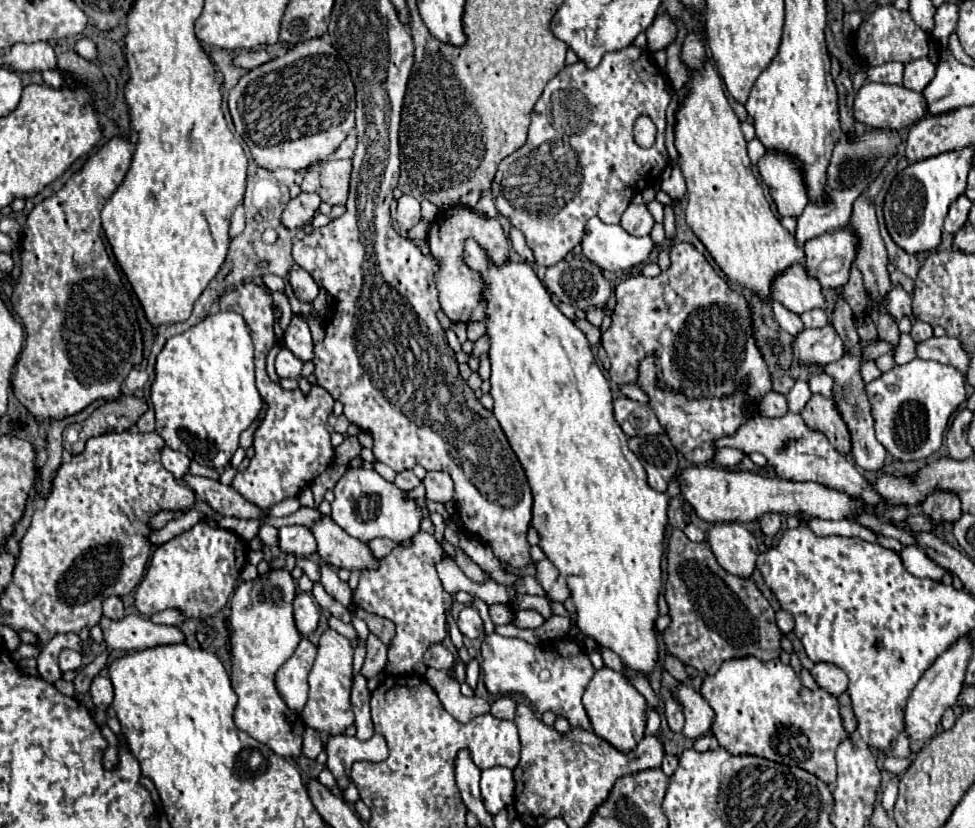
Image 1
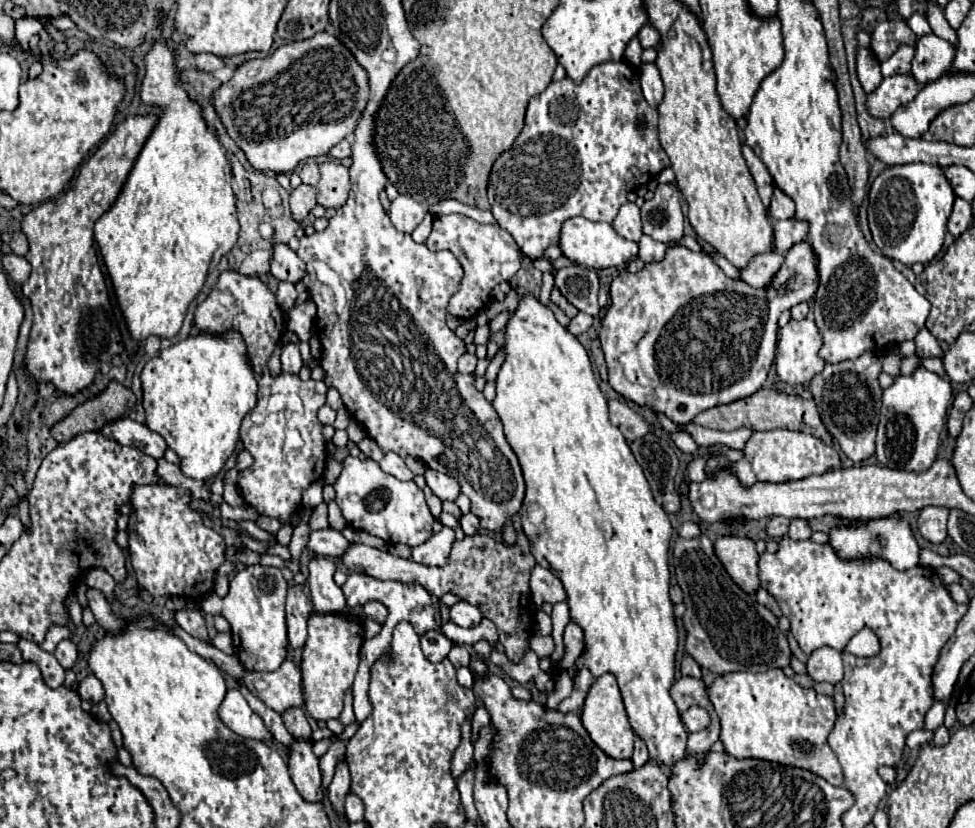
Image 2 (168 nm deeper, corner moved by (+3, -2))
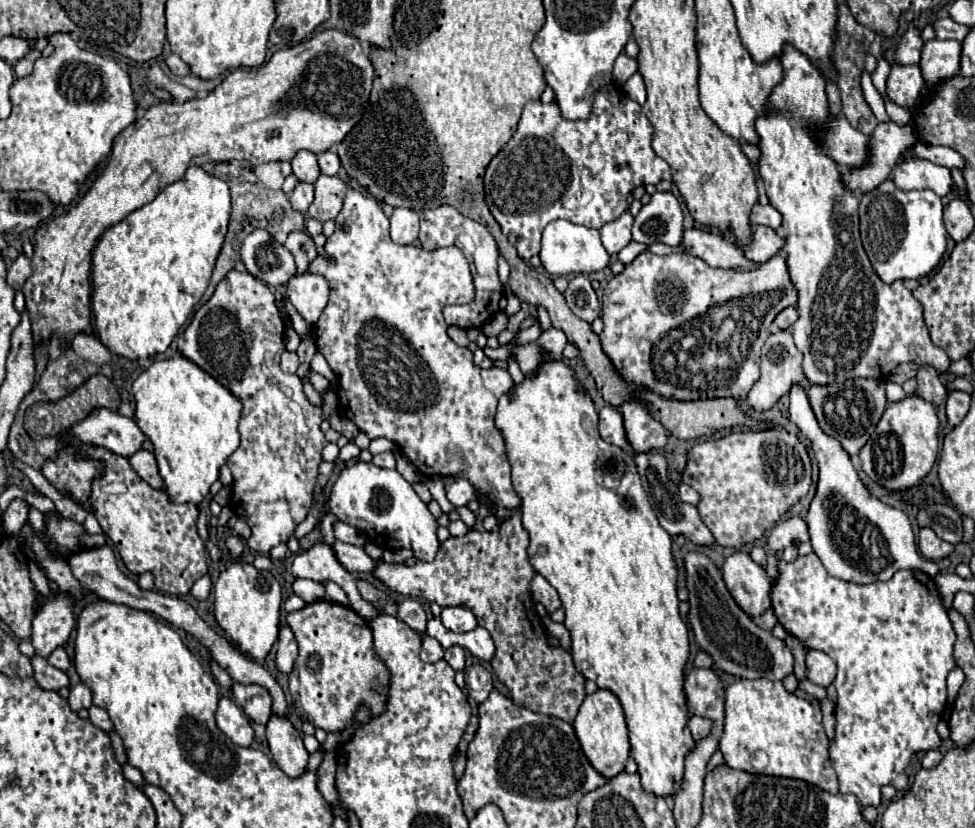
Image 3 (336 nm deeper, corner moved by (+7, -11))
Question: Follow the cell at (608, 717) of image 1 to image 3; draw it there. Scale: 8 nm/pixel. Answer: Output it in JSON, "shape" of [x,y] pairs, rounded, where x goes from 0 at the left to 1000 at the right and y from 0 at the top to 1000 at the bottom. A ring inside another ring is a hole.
{"shape":[[[612,832],[608,839],[602,839],[588,871],[588,880],[602,917],[616,936],[627,941],[641,929],[641,921],[645,917],[645,890],[643,890],[639,856],[631,837],[623,832]]]}

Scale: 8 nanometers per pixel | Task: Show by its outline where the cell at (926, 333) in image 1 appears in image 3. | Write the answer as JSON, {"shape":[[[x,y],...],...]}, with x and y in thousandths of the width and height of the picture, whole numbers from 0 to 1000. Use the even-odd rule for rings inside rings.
{"shape":[[[945,441],[941,450],[941,475],[947,482],[953,482],[957,489],[963,489],[971,479],[971,470],[963,458],[963,448],[955,441]]]}

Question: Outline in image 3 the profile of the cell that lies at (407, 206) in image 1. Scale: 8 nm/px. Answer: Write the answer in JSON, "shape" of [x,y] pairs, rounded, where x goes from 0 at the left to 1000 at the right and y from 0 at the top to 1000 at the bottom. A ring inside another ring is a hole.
{"shape":[[[407,250],[401,260],[401,289],[409,296],[422,296],[430,281],[430,262],[422,252]]]}

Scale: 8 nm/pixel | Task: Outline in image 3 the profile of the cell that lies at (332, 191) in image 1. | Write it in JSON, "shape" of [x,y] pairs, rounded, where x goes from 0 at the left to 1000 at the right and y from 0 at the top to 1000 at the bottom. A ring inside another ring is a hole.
{"shape":[[[327,211],[323,219],[323,243],[317,250],[317,262],[331,267],[344,264],[352,250],[356,221],[346,211]]]}

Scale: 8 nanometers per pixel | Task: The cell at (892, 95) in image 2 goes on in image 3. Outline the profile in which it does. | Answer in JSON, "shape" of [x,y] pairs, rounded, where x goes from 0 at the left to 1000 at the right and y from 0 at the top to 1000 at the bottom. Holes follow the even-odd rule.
{"shape":[[[914,79],[914,88],[910,95],[908,115],[912,122],[924,129],[934,129],[947,105],[945,86],[941,79],[934,81],[924,81],[924,79]]]}

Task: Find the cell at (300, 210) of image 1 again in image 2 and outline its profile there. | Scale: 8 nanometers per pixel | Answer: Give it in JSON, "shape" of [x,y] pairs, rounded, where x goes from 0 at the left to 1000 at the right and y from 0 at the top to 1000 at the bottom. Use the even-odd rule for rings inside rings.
{"shape":[[[309,222],[298,229],[298,239],[296,239],[298,258],[305,268],[311,268],[317,261],[317,256],[323,251],[323,246],[325,246],[323,234],[325,234],[325,229],[317,222]]]}

